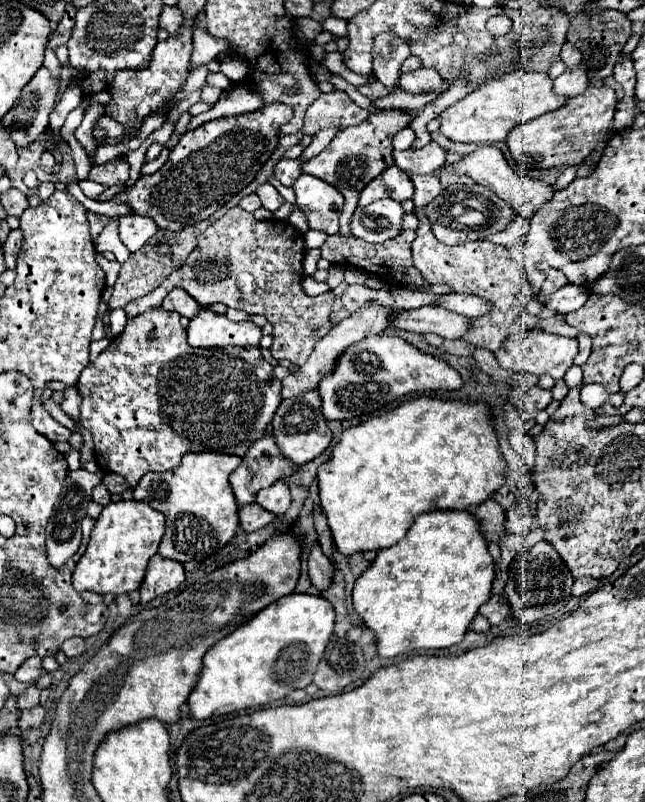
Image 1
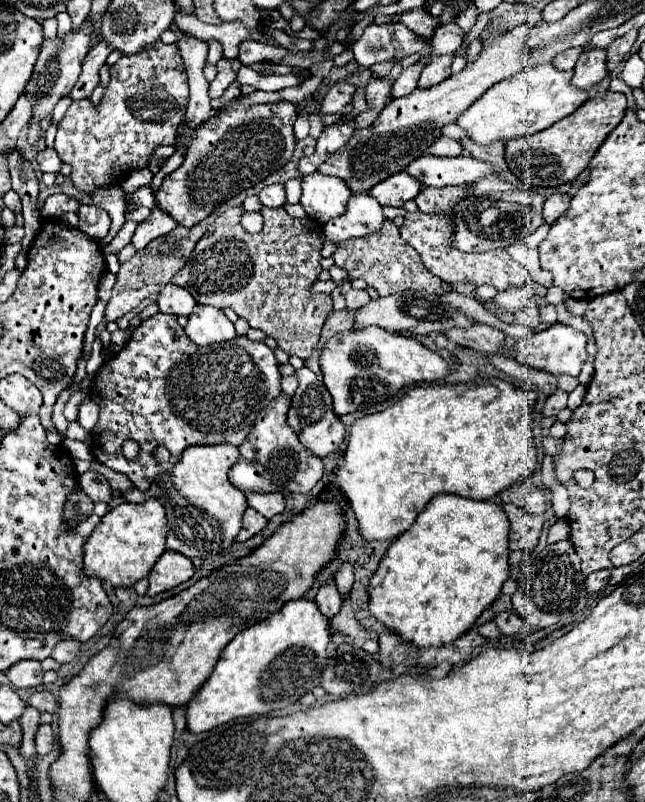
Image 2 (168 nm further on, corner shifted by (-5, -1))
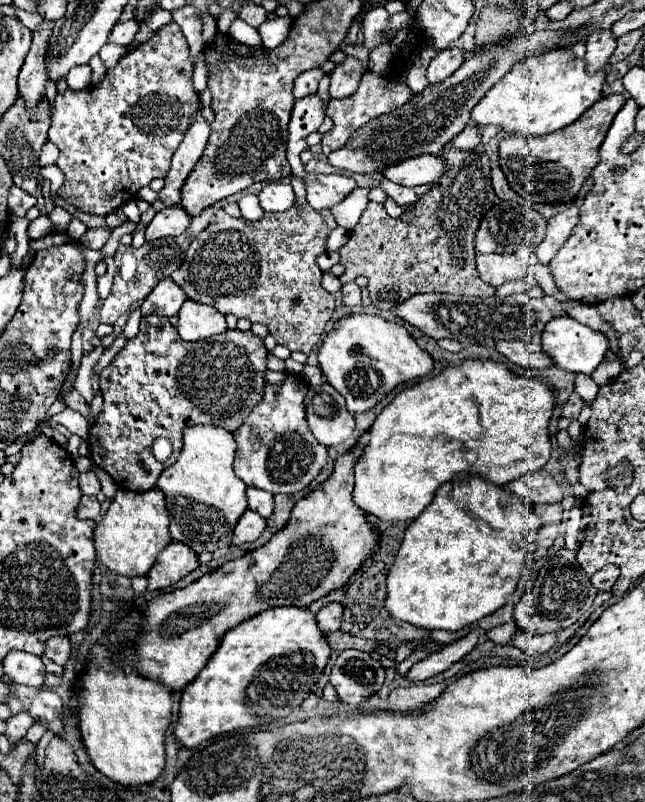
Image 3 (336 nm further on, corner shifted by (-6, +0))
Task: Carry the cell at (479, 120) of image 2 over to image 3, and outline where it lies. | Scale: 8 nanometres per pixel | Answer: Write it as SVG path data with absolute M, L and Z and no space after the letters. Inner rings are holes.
M555 49L541 57L531 57L529 61L517 63L487 95L473 107L471 123L475 125L495 125L505 133L517 135L547 135L553 131L563 129L565 125L573 123L589 109L595 101L601 99L601 85L605 83L605 71L597 71L593 75L585 73L585 61L577 59L569 49Z

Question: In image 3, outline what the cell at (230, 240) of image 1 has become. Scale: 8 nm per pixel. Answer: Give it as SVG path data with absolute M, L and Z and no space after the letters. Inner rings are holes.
M309 205L291 207L291 209L283 211L283 213L265 213L265 215L263 215L259 221L255 221L255 223L247 223L247 221L243 221L243 219L235 219L235 217L227 215L227 213L221 209L221 211L211 219L209 227L203 229L203 231L191 241L183 265L181 265L171 277L173 277L175 281L179 281L179 285L183 287L183 291L187 291L187 297L189 297L189 299L193 299L193 301L197 301L197 303L213 305L219 313L225 313L225 315L227 315L227 313L233 313L235 317L247 317L251 323L263 323L263 325L267 325L267 327L273 325L271 333L273 333L273 337L275 337L275 341L277 341L279 345L285 345L289 351L301 351L301 353L309 355L311 349L319 343L321 333L323 333L323 329L325 329L325 325L327 325L327 321L331 319L333 309L335 309L335 297L321 287L321 275L323 275L323 273L321 273L321 269L319 269L319 265L317 265L317 257L325 251L327 235L329 235L335 227L337 227L337 223L335 223L335 219L331 217L331 211L327 211L327 209L315 211L315 209L311 209Z

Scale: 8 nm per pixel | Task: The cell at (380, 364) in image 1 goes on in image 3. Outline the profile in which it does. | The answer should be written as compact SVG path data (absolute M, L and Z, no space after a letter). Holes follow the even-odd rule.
M349 315L349 317L343 317L341 321L337 321L335 327L327 333L325 341L321 343L319 367L321 367L323 375L327 377L327 381L345 397L347 411L351 415L355 415L355 413L363 413L363 411L375 407L397 385L429 375L433 369L433 359L427 351L423 351L415 343L415 339L409 333L405 333L405 329L399 323L385 321L379 315Z

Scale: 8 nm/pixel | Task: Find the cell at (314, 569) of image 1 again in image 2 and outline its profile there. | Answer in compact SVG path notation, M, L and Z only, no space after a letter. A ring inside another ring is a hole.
M328 582L324 584L320 590L318 590L318 596L316 596L316 604L320 608L320 612L332 620L338 612L340 612L340 606L342 606L342 598L338 594L338 588L334 582Z

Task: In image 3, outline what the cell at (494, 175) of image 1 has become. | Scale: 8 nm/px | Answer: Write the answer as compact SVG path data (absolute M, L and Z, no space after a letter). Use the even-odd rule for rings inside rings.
M419 155L415 159L401 161L383 171L383 177L393 183L415 187L415 185L433 185L443 175L443 159L439 155Z

